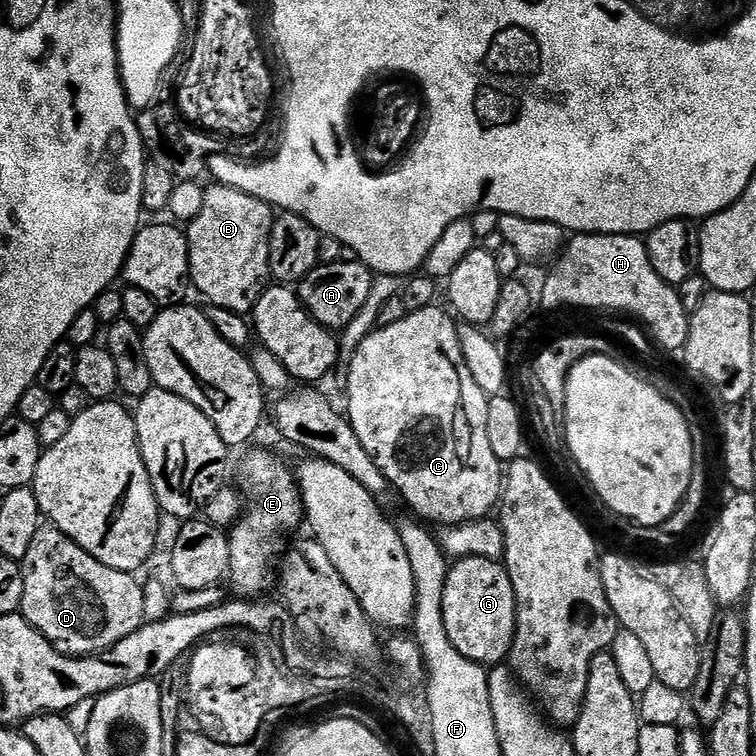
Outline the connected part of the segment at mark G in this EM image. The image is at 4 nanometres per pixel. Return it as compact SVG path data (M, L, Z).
M459 557L446 574L446 586L442 590L442 618L446 622L446 634L450 634L450 642L454 642L454 650L458 650L458 654L485 666L503 665L512 655L512 643L516 637L516 599L508 569L500 560Z

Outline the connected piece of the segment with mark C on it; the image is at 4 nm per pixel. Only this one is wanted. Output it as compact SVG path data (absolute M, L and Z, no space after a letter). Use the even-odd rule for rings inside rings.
M439 306L423 308L401 315L401 320L384 329L373 330L351 353L348 364L346 415L358 442L374 458L389 485L395 491L397 488L401 498L417 512L415 515L435 526L485 519L491 513L488 511L499 505L502 495L502 461L490 450L486 435L489 397L470 376L459 346L457 321L445 312Z

